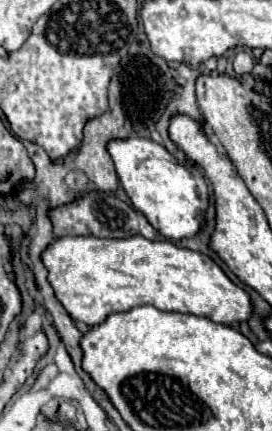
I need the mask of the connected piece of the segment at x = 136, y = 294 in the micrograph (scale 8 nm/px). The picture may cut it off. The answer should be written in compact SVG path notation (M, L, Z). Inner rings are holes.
M63 236L57 238L43 252L43 264L49 270L49 282L55 290L55 296L65 306L67 314L75 322L85 322L89 326L105 322L109 314L129 312L131 308L143 304L151 304L157 310L165 312L187 312L205 316L213 322L227 326L247 322L253 312L249 292L233 284L215 260L211 260L207 254L179 248L169 240L147 240L143 236L131 236L123 240L95 236Z

